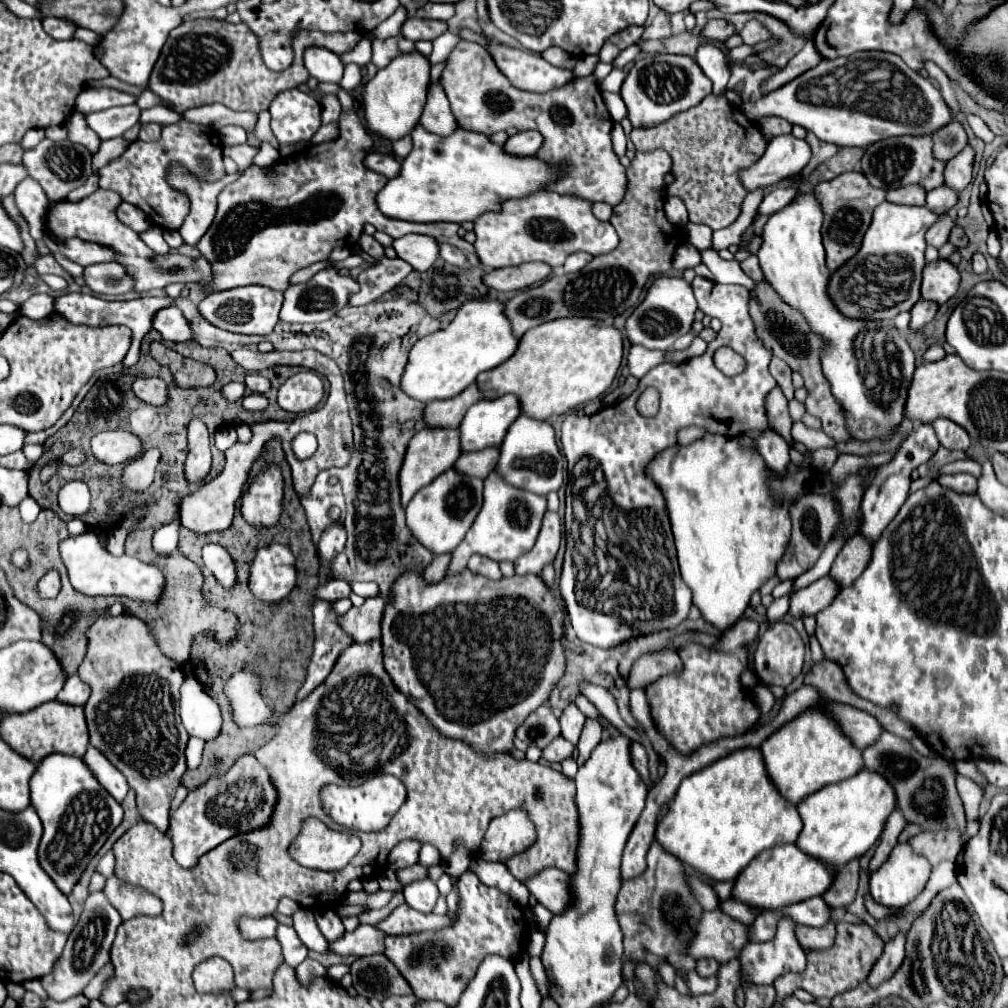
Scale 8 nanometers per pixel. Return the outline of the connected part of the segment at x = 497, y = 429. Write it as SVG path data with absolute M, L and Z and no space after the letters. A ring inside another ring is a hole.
M503 395L493 401L481 399L467 411L459 427L463 451L477 451L501 445L509 425L519 415L521 415L521 403L517 401L515 395Z

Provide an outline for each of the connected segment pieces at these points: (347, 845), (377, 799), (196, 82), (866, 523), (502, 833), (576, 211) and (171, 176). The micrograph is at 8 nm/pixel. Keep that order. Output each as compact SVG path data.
M307 819L289 851L303 867L339 871L357 855L359 847L361 839L355 833L333 831L319 819Z
M383 775L383 777L369 779L367 783L359 787L329 785L321 791L321 801L337 825L345 829L353 829L353 831L379 831L391 821L391 817L403 805L405 793L403 793L403 785L399 779Z
M191 19L183 21L169 33L165 47L151 71L147 89L153 91L163 105L177 113L185 113L191 107L203 107L221 103L233 111L261 113L269 109L271 101L287 89L295 89L307 81L309 73L303 65L303 49L317 45L337 55L353 49L361 35L357 31L347 33L323 33L323 31L299 31L293 37L293 63L285 71L271 71L261 59L259 39L247 27L247 23L229 23L219 19Z
M921 423L921 425L917 425L901 441L901 445L893 453L891 461L875 469L875 477L873 477L869 489L865 491L865 497L863 497L863 503L861 503L863 505L861 507L861 511L863 511L863 523L861 523L861 529L859 529L861 535L865 535L871 541L877 541L879 539L881 531L891 523L891 519L901 509L901 503L905 503L905 499L909 495L911 471L917 469L921 463L927 463L935 455L937 447L939 447L939 441L937 441L937 435L933 431L933 425L931 423Z
M509 811L503 819L493 819L479 847L480 857L492 862L505 863L505 859L527 851L535 841L535 825L527 811Z
M541 191L525 199L503 203L501 213L489 213L475 219L475 253L483 267L499 269L529 261L543 261L551 267L561 267L565 257L577 251L591 255L609 253L617 247L617 233L611 223L593 217L591 203L579 197Z
M173 163L167 169L169 187L187 195L189 203L191 203L191 211L179 229L179 233L187 245L195 245L205 235L205 231L209 229L209 225L215 217L215 211L217 211L217 195L221 193L221 189L225 185L233 183L237 177L239 177L239 173L225 175L223 179L213 181L213 183L205 183L199 177L195 177L193 173L189 173L187 167L181 167L181 163Z

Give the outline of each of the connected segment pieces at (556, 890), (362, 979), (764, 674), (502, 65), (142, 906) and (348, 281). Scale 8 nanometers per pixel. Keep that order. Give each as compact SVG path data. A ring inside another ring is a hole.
M559 869L541 871L537 877L527 879L525 885L529 887L531 895L535 895L537 901L555 915L563 913L573 903L569 893L569 875Z
M377 953L365 959L357 959L351 965L353 987L363 997L375 997L383 1001L391 995L409 995L411 987L401 979L401 973L385 955Z
M789 623L771 625L753 651L753 667L767 687L787 687L803 669L805 645Z
M487 37L487 41L487 53L495 61L497 69L519 89L545 93L573 79L569 69L549 65L539 53L521 51L491 37Z
M111 877L107 879L107 885L103 891L105 895L109 895L109 901L113 903L113 907L117 907L117 911L125 921L133 919L137 913L155 917L155 895L151 895L143 887Z
M333 269L319 271L307 283L291 285L285 291L285 303L281 307L279 319L285 323L321 323L321 321L327 321L333 317L333 313L341 311L349 303L349 297L357 291L359 291L359 283L353 277L339 275Z

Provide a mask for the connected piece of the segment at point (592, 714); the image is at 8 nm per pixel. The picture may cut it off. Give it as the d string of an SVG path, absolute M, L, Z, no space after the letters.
M579 695L579 699L577 699L575 703L577 703L577 707L583 711L583 715L585 715L585 717L589 717L589 719L597 719L597 721L599 721L599 711L595 709L595 705L593 705L587 697Z

